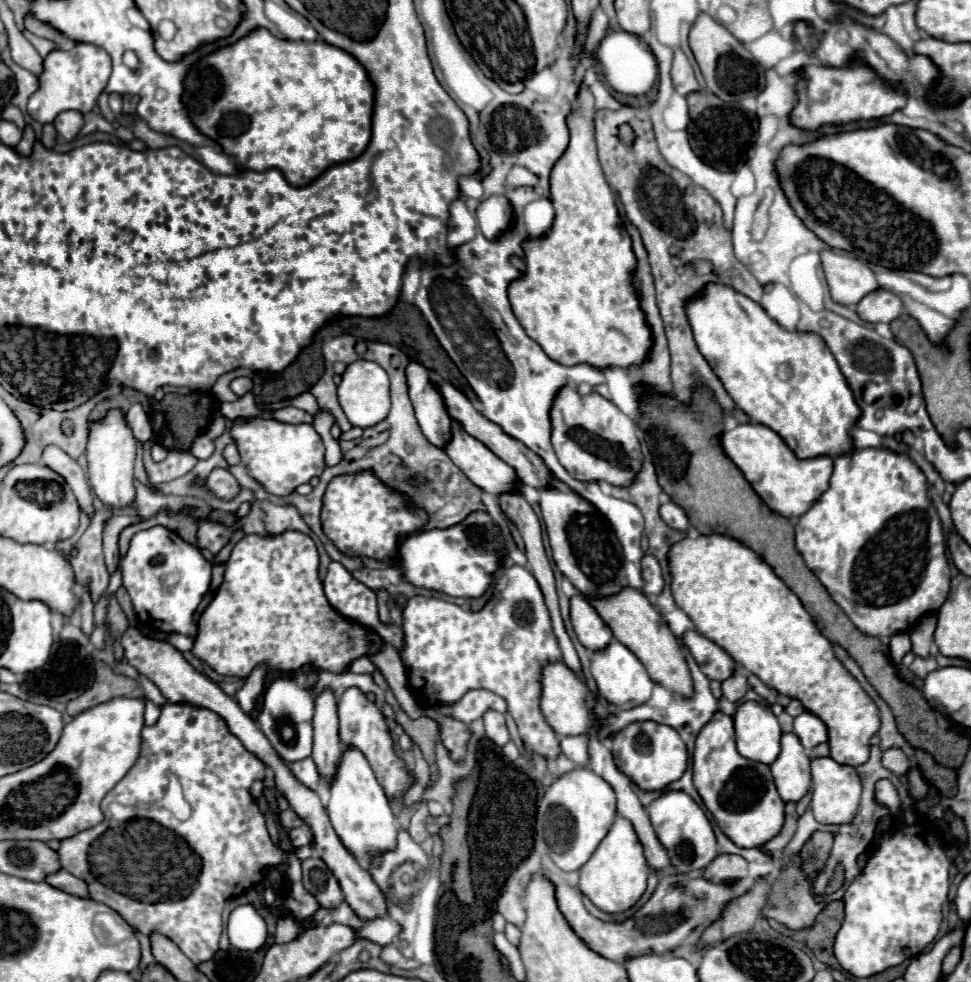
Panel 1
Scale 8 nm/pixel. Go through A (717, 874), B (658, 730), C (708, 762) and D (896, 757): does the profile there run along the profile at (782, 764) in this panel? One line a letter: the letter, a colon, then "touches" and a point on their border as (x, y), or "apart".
A: apart
B: apart
C: touches (775, 786)
D: apart

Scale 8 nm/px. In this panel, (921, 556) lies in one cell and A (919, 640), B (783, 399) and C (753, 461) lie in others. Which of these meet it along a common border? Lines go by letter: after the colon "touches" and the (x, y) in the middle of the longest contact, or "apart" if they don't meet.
A: touches (922, 618)
B: touches (843, 453)
C: touches (823, 492)

